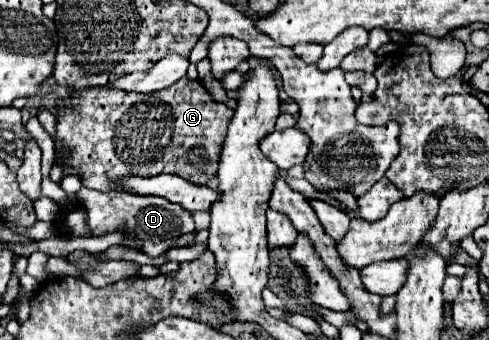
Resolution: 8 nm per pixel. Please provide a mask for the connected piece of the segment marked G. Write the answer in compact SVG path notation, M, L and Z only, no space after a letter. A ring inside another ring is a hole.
M186 76L180 78L178 82L174 82L174 86L168 86L166 90L158 90L154 94L122 94L114 88L86 88L86 90L76 90L76 96L72 98L72 108L60 108L60 120L56 124L56 134L58 138L70 148L70 154L64 158L64 170L66 168L76 168L80 172L80 178L82 178L82 184L88 186L88 188L96 188L100 192L108 192L108 190L114 190L114 188L120 188L118 182L120 178L124 176L158 176L158 174L178 174L194 184L206 184L210 178L216 176L216 168L218 168L218 158L220 158L220 150L222 150L222 138L226 136L226 126L230 122L230 118L234 116L234 110L228 108L226 104L222 102L216 102L212 100L210 92L200 84L200 80L188 80Z

